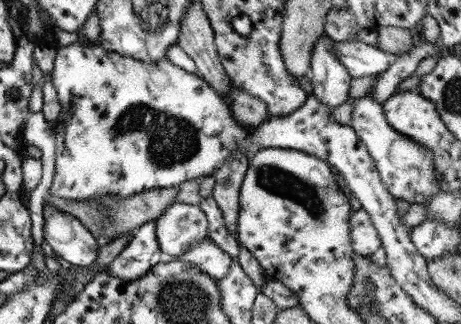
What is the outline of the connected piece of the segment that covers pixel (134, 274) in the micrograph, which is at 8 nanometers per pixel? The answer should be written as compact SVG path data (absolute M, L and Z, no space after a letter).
M151 220L134 230L134 238L106 269L125 282L133 282L165 258L157 242L157 220Z

